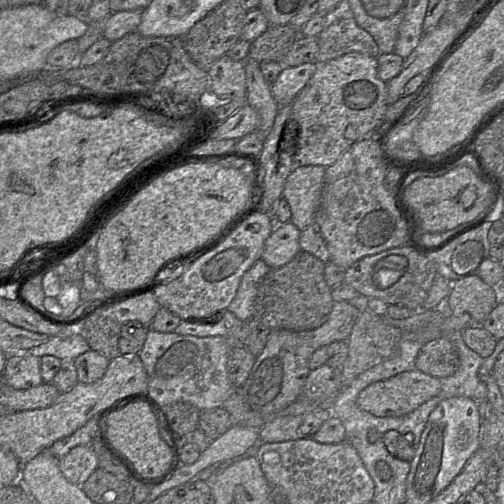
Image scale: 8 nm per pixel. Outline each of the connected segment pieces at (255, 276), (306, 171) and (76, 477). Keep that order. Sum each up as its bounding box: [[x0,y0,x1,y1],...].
[[227,258,271,321],[282,166,324,231],[60,445,99,486]]

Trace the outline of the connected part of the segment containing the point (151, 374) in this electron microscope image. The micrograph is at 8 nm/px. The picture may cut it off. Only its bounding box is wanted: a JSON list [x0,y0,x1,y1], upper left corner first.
[138,329,237,411]

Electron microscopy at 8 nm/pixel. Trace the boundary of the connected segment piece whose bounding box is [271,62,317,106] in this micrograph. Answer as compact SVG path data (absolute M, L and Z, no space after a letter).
M304 63L295 67L284 67L271 84L271 93L279 106L291 105L316 71L317 63Z

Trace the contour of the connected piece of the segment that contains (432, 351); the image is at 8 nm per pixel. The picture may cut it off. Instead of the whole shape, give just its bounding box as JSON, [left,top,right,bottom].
[416,336,460,378]

